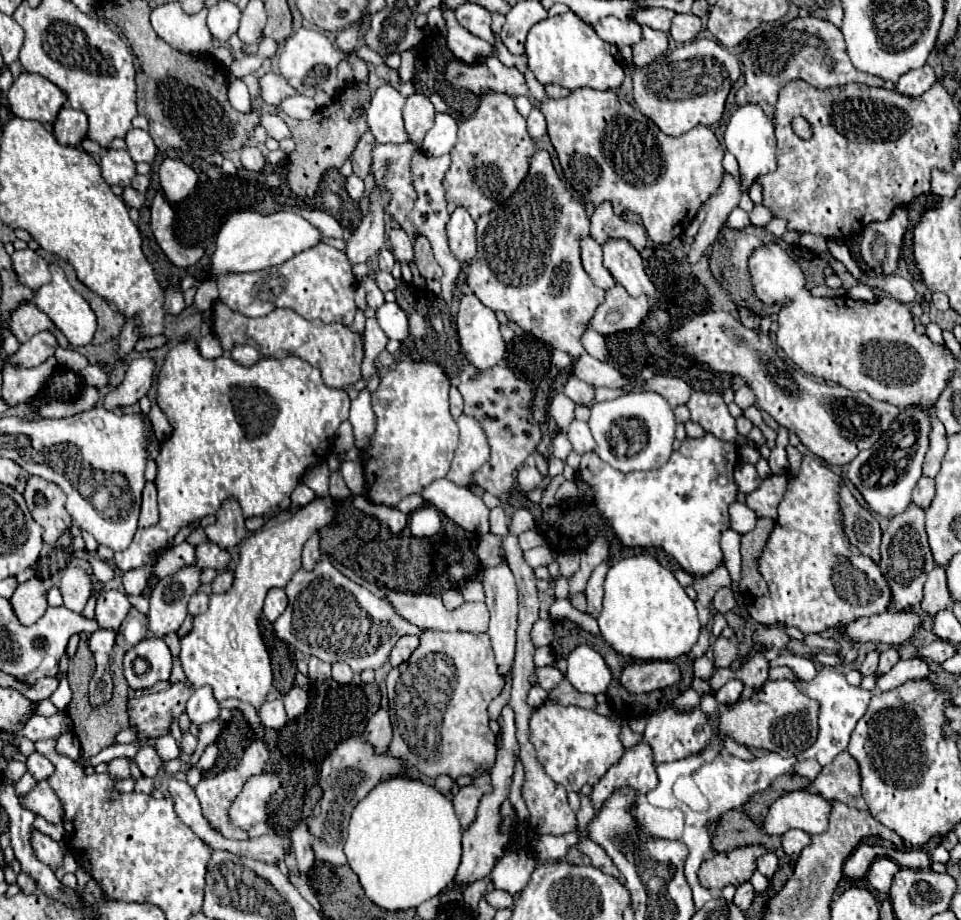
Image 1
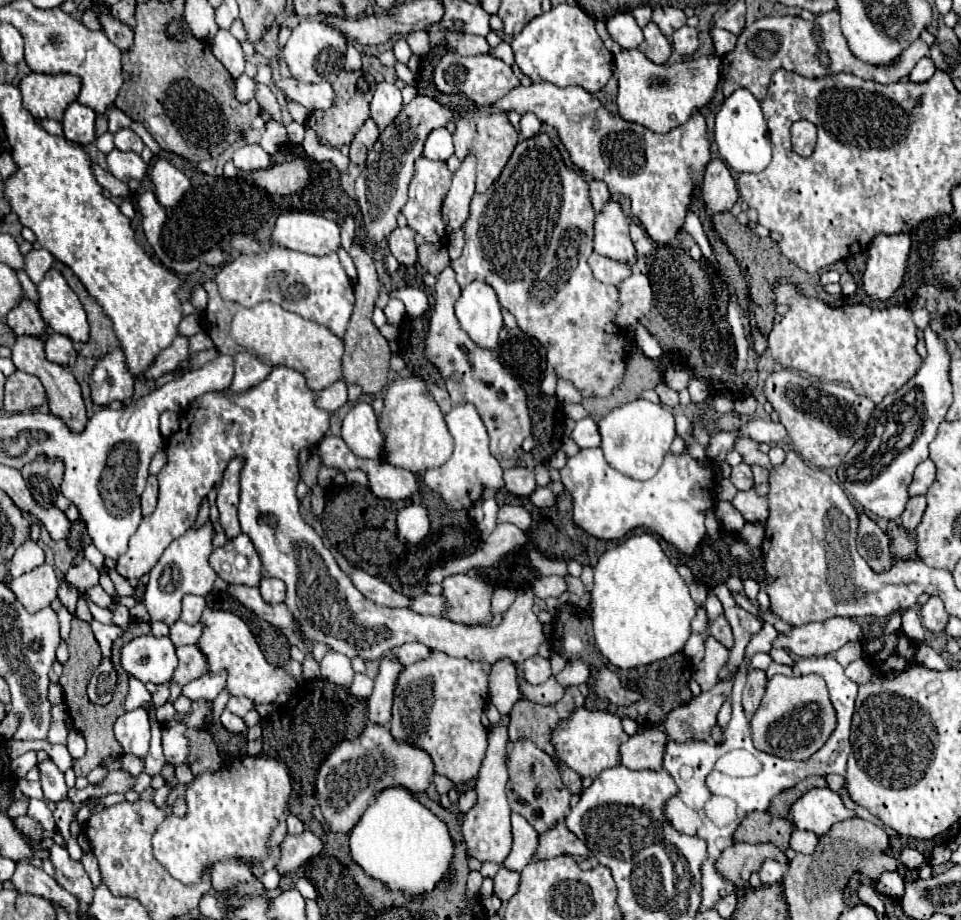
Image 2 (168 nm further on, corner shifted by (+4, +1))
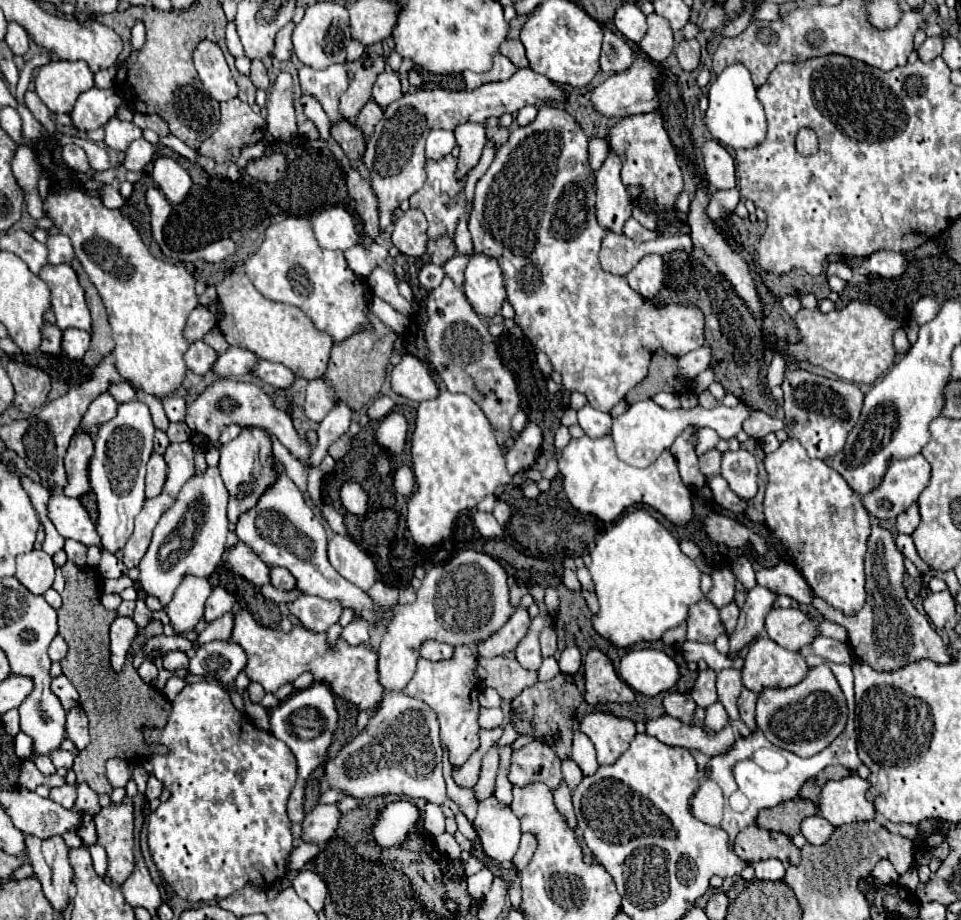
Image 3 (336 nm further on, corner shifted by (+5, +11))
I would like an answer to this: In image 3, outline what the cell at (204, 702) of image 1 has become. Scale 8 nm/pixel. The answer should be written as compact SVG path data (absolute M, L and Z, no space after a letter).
M213 640L195 650L189 670L195 676L213 676L225 684L233 684L245 668L245 650L231 640Z

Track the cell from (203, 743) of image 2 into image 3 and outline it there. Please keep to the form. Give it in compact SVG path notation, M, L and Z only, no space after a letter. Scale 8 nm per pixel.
M67 562L63 566L63 576L65 576L65 590L61 592L61 598L63 598L63 604L61 608L57 610L58 615L58 633L67 640L69 644L69 652L67 656L61 660L61 666L63 666L63 674L73 682L73 686L77 688L81 700L81 708L87 712L87 718L89 718L89 734L91 734L91 744L79 752L79 756L75 756L75 764L73 764L73 772L77 774L77 782L75 786L79 786L81 782L89 784L91 790L95 790L97 794L111 794L113 788L109 784L109 780L105 780L105 762L109 758L123 758L127 762L141 762L145 760L147 756L153 754L153 748L159 748L159 746L153 746L153 744L145 744L143 742L143 736L141 736L141 728L145 724L149 726L159 726L163 728L165 722L167 722L167 716L169 716L169 710L171 710L171 704L165 696L161 696L161 692L155 689L149 684L143 684L143 680L139 678L137 674L137 668L133 668L132 660L133 656L143 648L143 644L161 634L163 632L163 626L159 620L151 622L149 626L141 628L141 632L137 634L137 640L133 642L133 646L130 647L128 652L128 659L123 666L122 670L117 673L111 668L111 652L109 652L109 626L111 622L117 618L117 612L115 610L105 610L103 604L101 604L101 578L97 574L97 570L93 568L81 568L77 566L75 562Z

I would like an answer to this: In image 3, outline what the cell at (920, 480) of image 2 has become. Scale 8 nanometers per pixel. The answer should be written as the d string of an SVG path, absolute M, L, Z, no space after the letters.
M921 454L903 458L903 460L891 460L881 484L877 488L873 488L871 492L867 492L865 496L861 496L861 504L877 520L895 520L901 512L905 512L911 504L915 504L919 494L927 488L929 472L931 472L929 462Z

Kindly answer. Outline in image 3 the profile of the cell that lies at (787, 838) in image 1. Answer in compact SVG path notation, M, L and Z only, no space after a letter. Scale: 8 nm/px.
M811 816L811 818L805 818L803 824L801 824L801 834L807 838L809 844L825 844L831 834L833 834L835 826L829 824L823 816Z

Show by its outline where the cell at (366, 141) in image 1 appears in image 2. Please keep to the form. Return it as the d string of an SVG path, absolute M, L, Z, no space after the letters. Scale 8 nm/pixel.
M366 120L350 144L350 164L364 166L366 154L370 152L374 142L378 140L378 134L380 134L378 126L374 126L372 120Z

